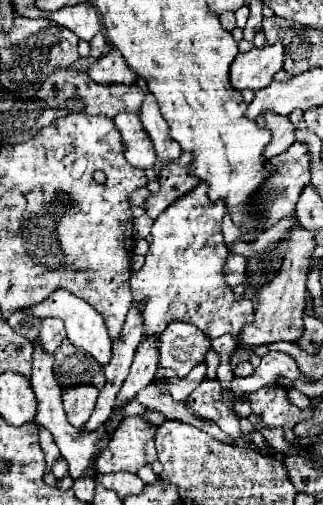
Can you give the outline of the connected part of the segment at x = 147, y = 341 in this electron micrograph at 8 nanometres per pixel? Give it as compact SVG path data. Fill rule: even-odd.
M144 335L140 347L136 349L134 363L130 367L130 375L124 381L124 387L120 389L120 399L116 399L116 407L122 407L148 383L154 381L156 369L158 369L158 337L156 335Z

